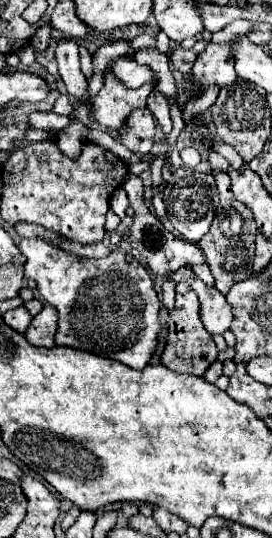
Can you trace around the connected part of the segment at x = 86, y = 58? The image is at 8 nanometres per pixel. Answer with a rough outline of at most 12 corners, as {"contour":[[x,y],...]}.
{"contour":[[80,46],[82,73],[89,80],[93,75],[92,53]]}

